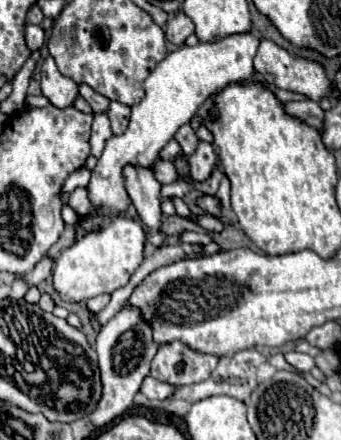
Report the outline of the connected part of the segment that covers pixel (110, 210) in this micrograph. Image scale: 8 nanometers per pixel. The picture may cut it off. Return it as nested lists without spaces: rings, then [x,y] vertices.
[[[237,34],[237,36],[229,36],[229,38],[221,38],[217,42],[199,42],[197,46],[179,46],[179,50],[167,54],[167,58],[157,64],[157,68],[149,74],[149,78],[145,80],[143,88],[145,88],[145,98],[131,106],[131,120],[129,120],[129,128],[119,134],[119,136],[111,136],[105,144],[103,156],[99,158],[95,170],[91,172],[91,182],[87,186],[89,192],[89,200],[93,204],[93,212],[85,214],[79,218],[79,222],[75,224],[75,238],[83,238],[89,232],[97,232],[99,228],[103,228],[107,222],[111,222],[115,216],[127,212],[127,206],[131,204],[127,190],[125,190],[125,178],[123,178],[123,168],[127,164],[131,166],[143,166],[143,168],[151,168],[153,162],[159,158],[159,150],[173,140],[175,132],[187,124],[193,118],[193,112],[197,112],[197,108],[201,106],[201,100],[207,100],[209,96],[213,96],[213,92],[225,88],[225,84],[233,84],[237,80],[249,80],[249,76],[253,76],[253,56],[257,52],[257,44],[259,40],[253,34]]]

